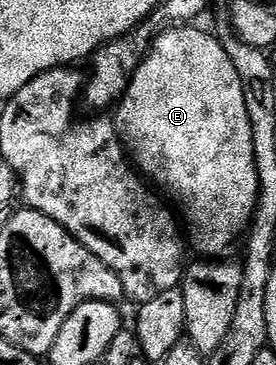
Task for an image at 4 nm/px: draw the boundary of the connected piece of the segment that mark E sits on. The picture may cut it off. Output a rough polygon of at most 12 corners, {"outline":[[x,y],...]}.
{"outline":[[170,26],[115,123],[132,163],[221,258],[259,194],[239,74]]}

